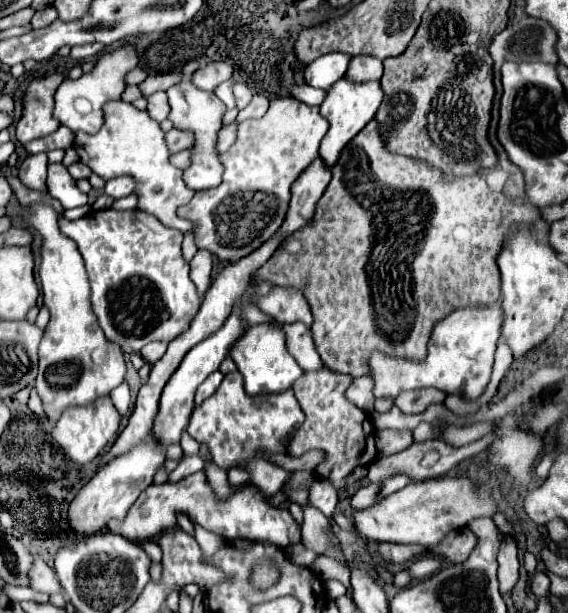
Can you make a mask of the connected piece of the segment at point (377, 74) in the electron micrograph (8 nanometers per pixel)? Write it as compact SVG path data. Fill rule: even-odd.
M354 56L350 60L350 68L346 72L348 78L352 78L354 82L366 82L366 80L380 80L384 72L384 64L380 60L376 60L374 56Z

